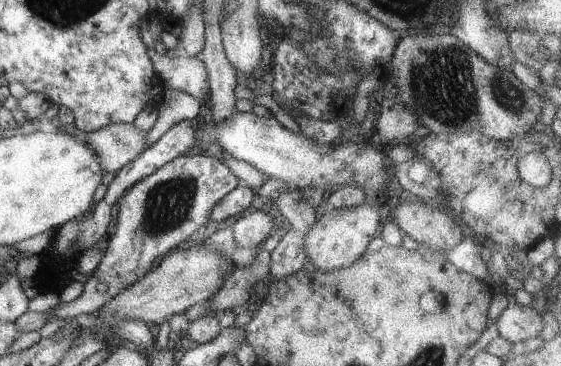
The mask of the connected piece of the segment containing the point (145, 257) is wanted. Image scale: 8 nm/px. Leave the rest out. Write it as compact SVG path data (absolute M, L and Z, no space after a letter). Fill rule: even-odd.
M192 152L178 156L165 166L159 167L143 180L130 185L124 191L122 197L118 199L120 206L114 235L104 241L102 245L103 258L83 283L81 296L70 303L58 302L50 311L50 321L54 319L74 320L74 317L80 315L80 313L95 314L98 312L109 300L114 299L121 291L146 275L152 269L154 259L158 259L160 255L166 255L172 249L178 248L178 245L188 239L196 229L208 223L207 219L212 208L238 184L239 179L228 169L222 159L206 156L200 152Z

